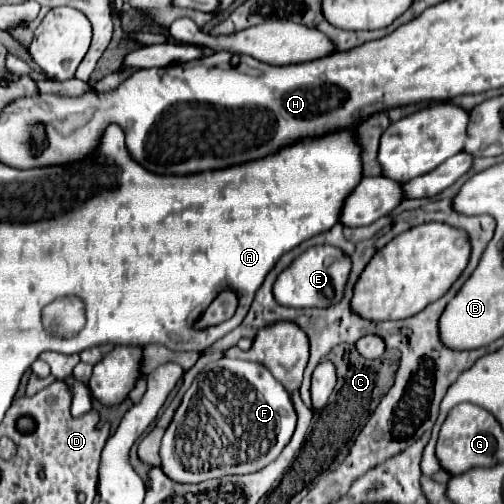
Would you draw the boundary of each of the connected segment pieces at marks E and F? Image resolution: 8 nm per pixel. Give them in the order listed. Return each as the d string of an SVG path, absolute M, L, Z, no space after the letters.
M315 245L301 253L275 279L275 301L285 307L329 307L343 297L343 287L351 271L351 261L345 253L331 245Z
M221 357L209 363L187 389L171 425L161 441L161 471L175 483L203 483L207 479L221 479L223 475L247 475L263 469L279 457L289 443L297 423L295 407L285 387L261 363Z

